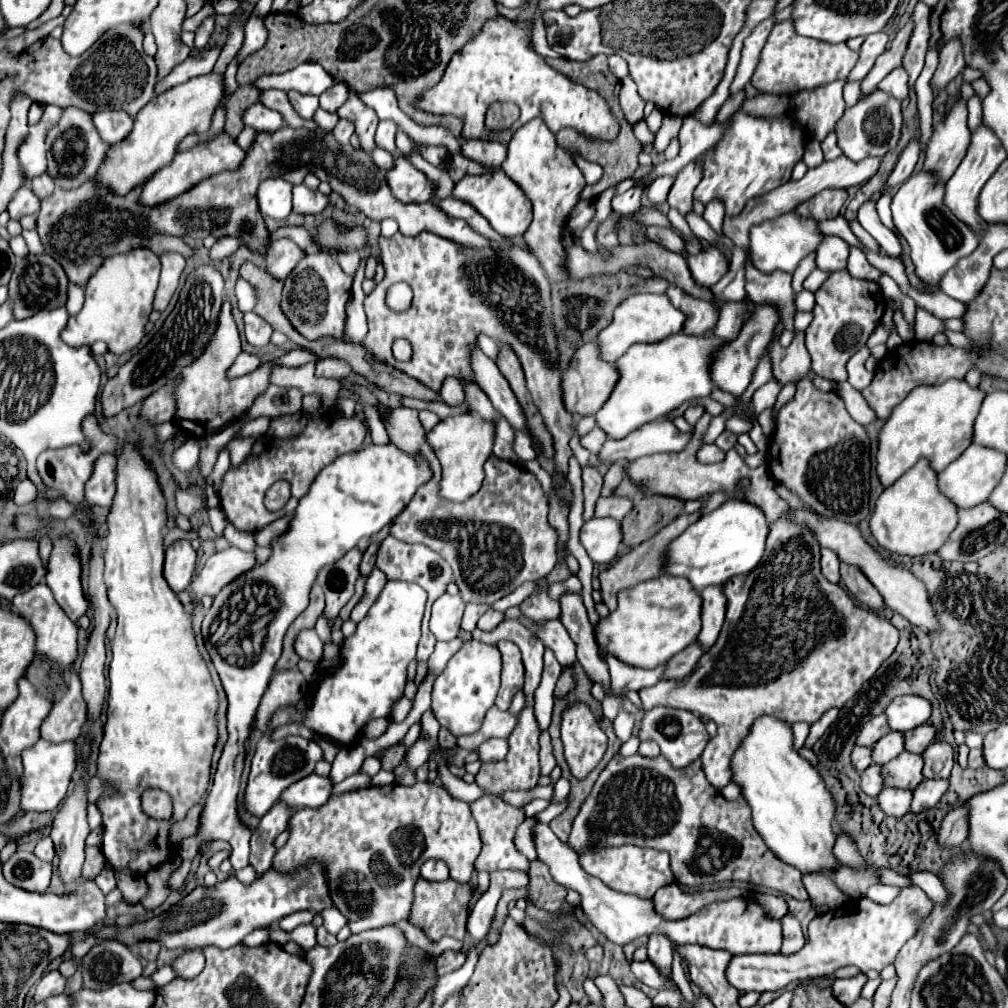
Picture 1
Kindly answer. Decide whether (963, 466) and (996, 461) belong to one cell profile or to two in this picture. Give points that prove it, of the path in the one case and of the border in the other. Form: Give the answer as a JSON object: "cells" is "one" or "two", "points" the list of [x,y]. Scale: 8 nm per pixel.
{"cells":"one","points":[[979,455]]}

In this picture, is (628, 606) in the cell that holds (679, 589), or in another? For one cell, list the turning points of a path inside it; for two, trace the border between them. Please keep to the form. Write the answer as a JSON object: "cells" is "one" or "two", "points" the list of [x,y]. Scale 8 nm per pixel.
{"cells":"one","points":[[656,599]]}

